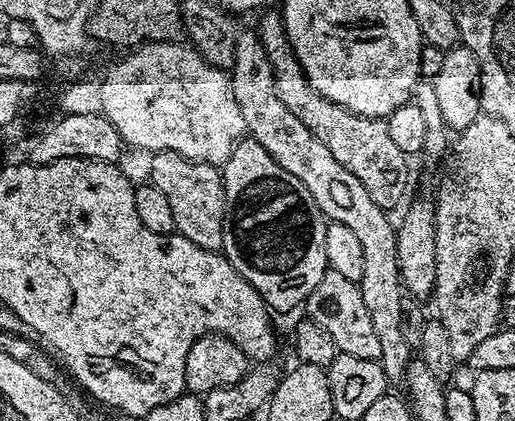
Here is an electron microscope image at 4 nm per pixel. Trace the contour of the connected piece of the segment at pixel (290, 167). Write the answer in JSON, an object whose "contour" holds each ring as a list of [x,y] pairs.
{"contour":[[[237,31],[234,58],[230,69],[234,102],[238,102],[238,110],[242,110],[242,122],[247,135],[256,140],[263,148],[314,198],[318,210],[325,221],[347,226],[362,245],[362,278],[360,293],[362,302],[366,302],[366,310],[370,312],[370,322],[374,322],[374,331],[378,334],[378,342],[382,345],[382,354],[378,361],[389,382],[403,381],[408,361],[413,359],[413,349],[402,338],[402,310],[406,303],[402,295],[400,271],[398,270],[398,250],[396,249],[397,225],[388,221],[389,213],[378,207],[374,198],[366,194],[366,186],[341,166],[334,159],[334,154],[326,150],[282,102],[278,102],[278,94],[274,90],[274,74],[266,54],[262,50],[262,42],[255,31]]]}

